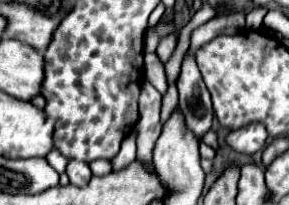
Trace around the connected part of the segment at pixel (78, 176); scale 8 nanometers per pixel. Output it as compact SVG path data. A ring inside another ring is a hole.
M77 159L69 161L69 165L67 165L67 175L69 175L71 185L77 185L77 187L89 183L89 179L93 177L89 165L87 165L87 163L81 163L81 161L77 161Z

